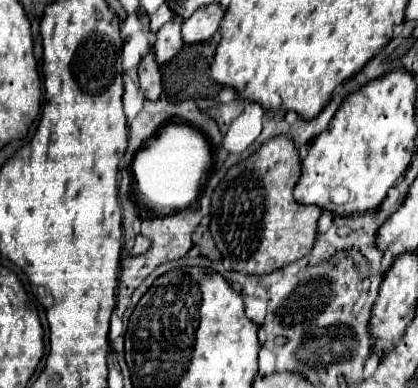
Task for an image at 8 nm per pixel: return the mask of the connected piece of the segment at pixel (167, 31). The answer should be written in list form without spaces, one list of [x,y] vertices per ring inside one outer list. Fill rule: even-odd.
[[[175,18],[171,22],[167,22],[165,26],[161,26],[161,30],[157,32],[157,42],[153,46],[157,62],[169,62],[181,48],[183,48],[183,40],[181,40],[181,18]]]

